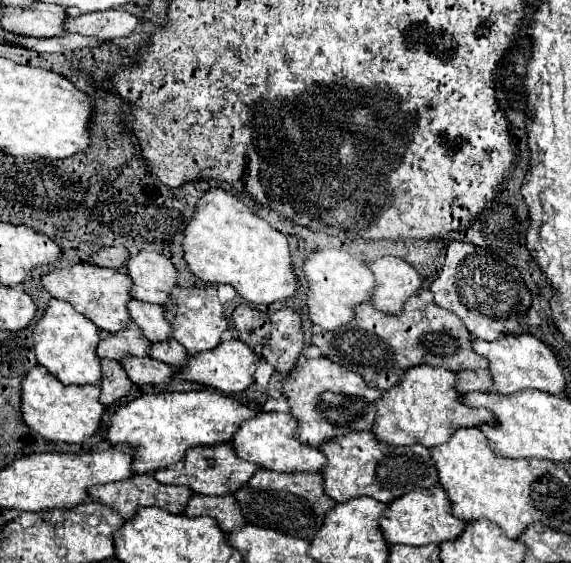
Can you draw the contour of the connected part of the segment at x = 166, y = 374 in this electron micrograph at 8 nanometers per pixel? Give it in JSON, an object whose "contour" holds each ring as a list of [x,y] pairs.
{"contour":[[[128,356],[122,358],[120,364],[124,366],[124,370],[128,372],[128,376],[132,378],[134,384],[140,386],[156,386],[156,384],[170,384],[174,378],[174,370],[172,366],[158,362],[154,358],[136,358],[136,356]]]}

